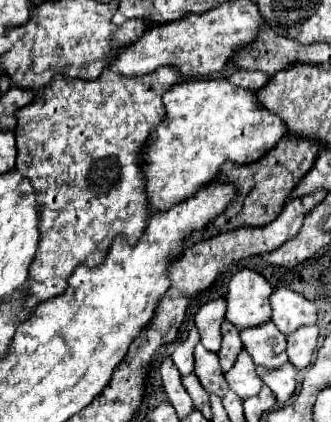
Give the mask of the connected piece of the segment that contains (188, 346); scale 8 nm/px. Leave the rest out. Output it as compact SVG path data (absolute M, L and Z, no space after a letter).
M190 329L188 339L184 343L180 343L176 347L176 351L172 353L172 361L176 363L176 367L178 367L178 371L182 375L188 375L188 373L194 371L194 347L196 347L198 341L200 341L198 331L196 329Z

